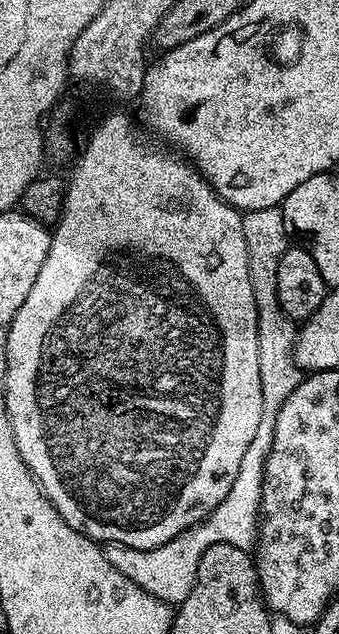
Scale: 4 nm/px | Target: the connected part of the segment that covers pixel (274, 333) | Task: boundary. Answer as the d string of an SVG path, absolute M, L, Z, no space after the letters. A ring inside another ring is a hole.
M280 207L255 209L244 212L243 237L247 241L247 269L251 273L251 289L255 293L257 306L257 336L259 337L259 389L263 389L263 413L259 417L259 429L247 453L243 453L243 462L239 465L239 474L235 476L235 485L231 493L215 505L215 509L202 519L196 527L189 527L182 535L177 535L149 551L136 551L122 543L106 543L103 550L107 561L123 573L135 585L170 605L180 605L191 593L197 580L197 562L211 545L226 543L246 549L252 548L257 541L257 524L261 513L261 494L263 493L263 473L265 462L271 453L271 441L275 433L275 421L279 409L291 393L301 383L303 372L293 361L293 347L297 343L298 324L279 305L277 274L279 261L291 245L287 229L283 229L283 213Z

